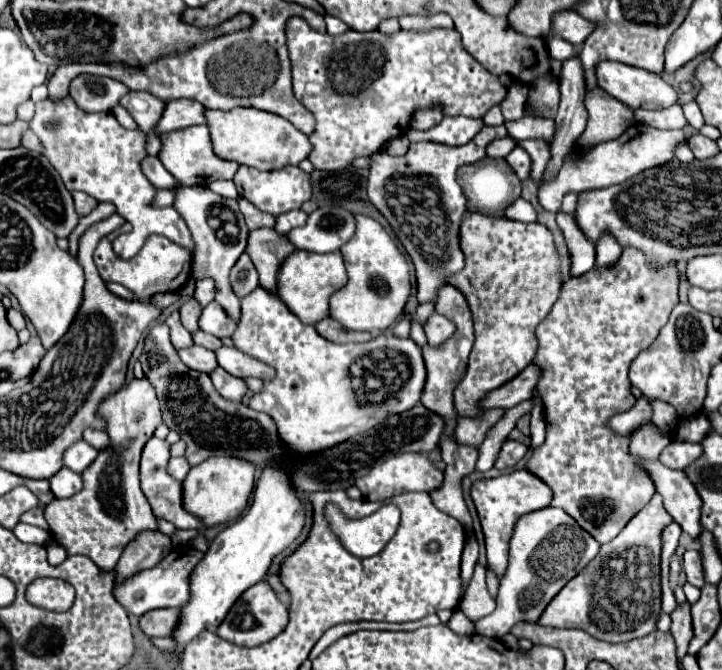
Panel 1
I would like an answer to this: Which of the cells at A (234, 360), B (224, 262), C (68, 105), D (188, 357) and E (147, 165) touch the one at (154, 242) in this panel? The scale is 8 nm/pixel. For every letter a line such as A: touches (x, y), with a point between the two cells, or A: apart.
A: apart
B: touches (191, 266)
C: touches (144, 242)
D: apart
E: apart

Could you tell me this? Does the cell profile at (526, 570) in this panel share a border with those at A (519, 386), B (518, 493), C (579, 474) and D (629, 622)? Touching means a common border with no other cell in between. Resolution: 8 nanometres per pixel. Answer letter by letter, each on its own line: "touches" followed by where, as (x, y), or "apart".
A: apart
B: touches (512, 534)
C: touches (576, 523)
D: touches (569, 581)

